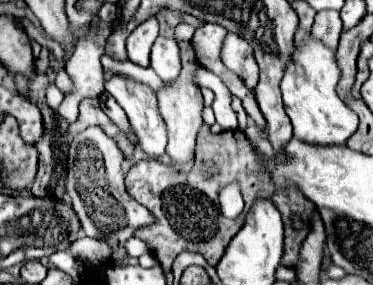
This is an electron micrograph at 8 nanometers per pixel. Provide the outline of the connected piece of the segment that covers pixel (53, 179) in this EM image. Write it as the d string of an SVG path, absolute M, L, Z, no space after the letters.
M44 101L38 103L38 109L44 119L44 135L36 143L40 163L32 195L64 199L64 175L68 175L68 143L72 143L72 137L68 133L70 123L62 119L54 109L50 109Z

